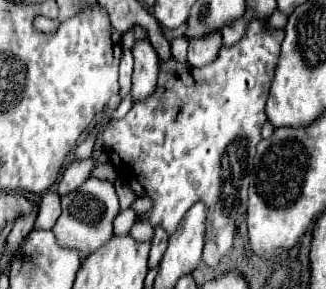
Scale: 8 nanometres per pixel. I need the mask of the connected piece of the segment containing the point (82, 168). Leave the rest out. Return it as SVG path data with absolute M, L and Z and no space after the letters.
M82 160L82 162L74 162L74 164L66 166L58 180L58 194L64 196L64 194L76 190L82 182L86 182L90 178L92 168L94 168L92 160Z

